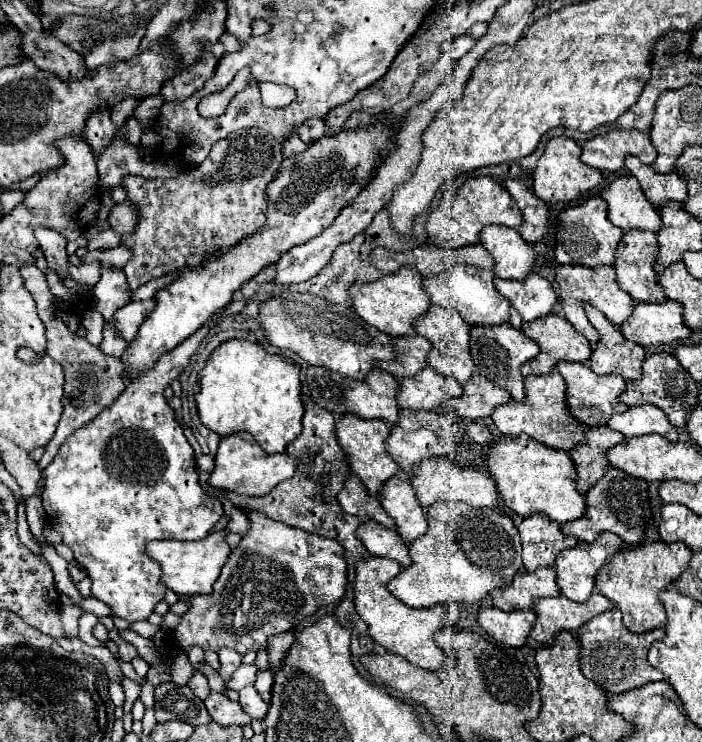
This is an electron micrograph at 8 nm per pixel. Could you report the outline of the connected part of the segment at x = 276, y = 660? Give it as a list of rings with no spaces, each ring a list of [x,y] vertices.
[[[287,631],[287,633],[279,633],[279,635],[273,635],[269,641],[267,641],[267,653],[269,653],[269,669],[271,671],[279,671],[287,651],[291,649],[295,641],[295,631]]]

